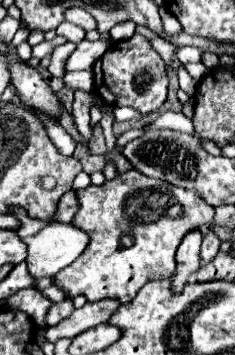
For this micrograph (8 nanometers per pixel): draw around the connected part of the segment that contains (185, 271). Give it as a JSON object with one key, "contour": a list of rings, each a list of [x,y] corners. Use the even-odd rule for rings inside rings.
{"contour":[[[194,228],[182,238],[182,242],[176,250],[178,266],[176,266],[176,274],[174,274],[174,282],[172,282],[176,292],[180,292],[180,288],[190,280],[190,276],[200,266],[200,242],[202,242],[202,234],[198,228]]]}

